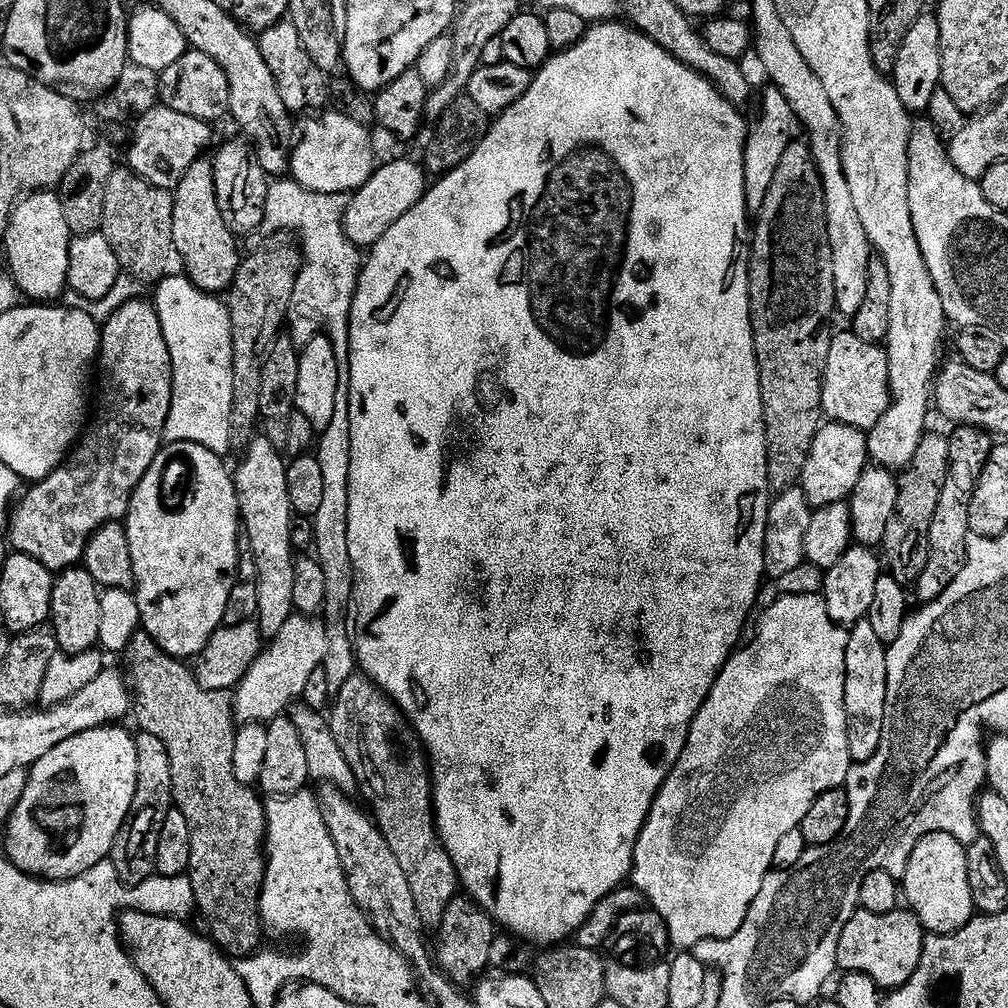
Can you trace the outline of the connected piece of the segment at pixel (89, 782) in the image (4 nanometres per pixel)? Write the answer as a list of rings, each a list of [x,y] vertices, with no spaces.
[[[124,726],[95,728],[74,738],[66,738],[66,742],[58,742],[50,754],[38,758],[38,762],[28,769],[26,791],[22,794],[22,802],[18,802],[6,822],[8,837],[2,844],[2,851],[14,866],[18,866],[18,870],[45,880],[72,880],[111,857],[116,836],[132,809],[138,782],[136,736],[120,727]]]

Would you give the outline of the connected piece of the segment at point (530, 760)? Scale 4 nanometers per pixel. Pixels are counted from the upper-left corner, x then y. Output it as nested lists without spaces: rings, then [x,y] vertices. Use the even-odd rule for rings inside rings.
[[[596,22],[596,23],[593,23],[593,24],[592,24],[592,25],[591,25],[591,27],[589,27],[589,30],[588,30],[588,33],[586,33],[586,35],[584,35],[584,36],[583,36],[583,38],[581,38],[581,39],[580,39],[580,40],[579,40],[579,41],[578,41],[578,43],[577,43],[577,44],[575,44],[575,45],[574,45],[574,46],[573,46],[573,48],[566,48],[566,49],[563,49],[563,50],[560,50],[560,51],[557,51],[557,52],[556,52],[556,53],[555,53],[555,54],[553,54],[553,55],[551,55],[551,56],[549,56],[549,57],[548,57],[548,60],[547,60],[547,62],[546,62],[546,63],[545,63],[545,64],[543,64],[543,66],[541,66],[541,68],[539,68],[539,70],[538,70],[538,71],[537,71],[537,72],[536,72],[536,73],[535,73],[535,75],[533,75],[533,78],[532,78],[532,85],[531,85],[531,86],[530,86],[530,90],[526,90],[526,94],[522,94],[522,98],[518,98],[518,102],[514,102],[514,103],[513,103],[513,104],[512,104],[512,105],[510,105],[510,107],[508,107],[508,109],[507,109],[507,110],[506,110],[506,111],[504,111],[504,112],[502,112],[502,113],[500,113],[500,115],[499,115],[499,116],[497,116],[497,117],[495,117],[495,119],[493,119],[493,120],[492,120],[492,121],[491,121],[491,124],[490,124],[490,127],[489,127],[489,130],[488,130],[488,133],[487,133],[487,134],[486,134],[486,138],[482,138],[482,142],[481,142],[481,143],[480,143],[480,145],[478,145],[478,146],[477,146],[477,148],[476,148],[476,149],[475,149],[475,150],[474,150],[474,154],[470,154],[470,158],[466,158],[466,162],[462,162],[462,163],[461,163],[461,164],[460,164],[460,165],[459,165],[459,166],[458,166],[458,167],[456,167],[456,168],[454,168],[454,169],[451,169],[451,170],[449,170],[449,171],[447,171],[447,172],[445,172],[445,173],[443,173],[443,175],[441,175],[441,176],[440,176],[440,177],[439,177],[439,179],[440,179],[440,181],[438,181],[438,182],[437,182],[437,184],[436,184],[436,181],[435,181],[435,183],[433,183],[433,184],[432,184],[432,185],[431,185],[431,187],[429,187],[429,189],[428,189],[428,191],[427,191],[427,192],[425,192],[425,193],[424,193],[424,196],[423,196],[423,198],[422,198],[422,199],[420,199],[420,201],[419,201],[419,202],[418,202],[418,203],[416,203],[416,204],[415,204],[415,205],[414,205],[414,206],[413,206],[413,208],[411,208],[411,210],[409,210],[409,211],[408,211],[408,212],[407,212],[407,213],[406,213],[406,214],[402,214],[402,218],[398,218],[398,222],[394,222],[394,226],[390,226],[390,230],[386,230],[386,234],[382,234],[382,238],[378,238],[378,242],[377,242],[377,243],[376,243],[376,244],[373,244],[373,245],[372,245],[372,247],[371,247],[371,249],[370,249],[370,251],[369,251],[369,252],[368,252],[368,253],[367,253],[367,256],[366,256],[366,259],[365,259],[365,260],[364,260],[364,261],[363,261],[363,264],[362,264],[362,267],[361,267],[361,269],[360,269],[360,278],[359,278],[359,280],[357,280],[357,281],[356,281],[356,293],[355,293],[355,294],[354,294],[354,298],[353,298],[353,299],[352,299],[352,309],[351,309],[351,310],[350,310],[350,322],[349,322],[349,323],[348,323],[348,351],[349,351],[349,354],[348,354],[348,357],[349,357],[349,358],[350,358],[350,518],[349,518],[349,519],[348,519],[348,537],[349,537],[349,538],[350,538],[350,562],[351,562],[351,563],[352,563],[352,569],[353,569],[353,570],[354,570],[354,586],[353,586],[353,587],[352,587],[352,607],[351,607],[351,612],[350,612],[350,616],[351,616],[351,619],[352,619],[352,620],[353,620],[353,621],[354,621],[354,643],[355,643],[355,646],[356,646],[356,663],[357,663],[357,665],[358,665],[358,668],[359,668],[359,671],[360,671],[360,672],[361,672],[361,673],[363,673],[363,675],[365,675],[365,676],[368,676],[368,677],[369,677],[369,678],[371,678],[371,679],[372,679],[372,681],[374,681],[374,683],[376,683],[376,684],[377,684],[377,686],[378,686],[378,687],[380,687],[380,689],[381,689],[381,690],[382,690],[382,691],[383,691],[383,692],[384,692],[384,693],[386,693],[386,695],[387,695],[387,696],[391,696],[391,698],[392,698],[392,700],[393,700],[393,702],[395,702],[395,703],[396,703],[396,705],[397,705],[397,706],[398,706],[398,707],[400,707],[400,711],[401,711],[401,712],[403,712],[403,714],[404,714],[404,717],[406,717],[406,718],[407,718],[407,720],[409,720],[409,721],[410,721],[410,722],[411,722],[411,724],[412,724],[412,726],[413,726],[413,728],[415,728],[415,730],[416,730],[416,732],[417,732],[417,734],[419,734],[419,736],[420,736],[420,740],[421,740],[421,741],[422,741],[422,743],[424,743],[424,750],[425,750],[425,752],[427,752],[427,753],[428,753],[428,755],[429,755],[429,757],[430,757],[430,771],[431,771],[431,773],[432,773],[432,803],[433,803],[433,805],[434,805],[434,807],[435,807],[435,810],[436,810],[436,829],[437,829],[437,830],[438,830],[438,831],[439,831],[439,832],[440,832],[440,841],[442,841],[442,843],[443,843],[443,844],[444,844],[444,849],[446,849],[446,850],[447,850],[447,851],[448,851],[448,853],[449,853],[449,854],[450,854],[450,858],[451,858],[451,859],[452,859],[452,861],[453,861],[453,862],[454,862],[454,866],[455,866],[455,867],[456,867],[456,879],[457,879],[457,881],[458,881],[458,884],[459,884],[459,887],[460,887],[460,888],[461,888],[461,889],[463,889],[463,891],[464,891],[464,892],[465,892],[465,893],[467,893],[467,895],[468,895],[468,896],[469,896],[469,897],[471,897],[471,899],[473,899],[473,900],[475,900],[475,901],[476,901],[476,903],[477,903],[477,904],[479,904],[479,905],[480,905],[480,907],[482,907],[482,908],[484,908],[484,909],[485,909],[485,910],[486,910],[486,911],[488,911],[488,915],[489,915],[489,916],[491,916],[491,917],[492,917],[492,919],[493,919],[493,920],[495,920],[495,921],[496,921],[496,923],[497,923],[497,925],[499,925],[499,927],[500,927],[500,928],[501,928],[501,929],[503,929],[503,931],[504,931],[504,932],[505,932],[505,933],[508,933],[508,934],[511,934],[511,935],[512,935],[512,936],[514,936],[514,937],[517,937],[517,938],[519,938],[519,939],[520,939],[520,940],[522,940],[522,941],[524,941],[524,942],[527,942],[527,943],[528,943],[528,944],[529,944],[529,945],[532,945],[532,946],[534,946],[534,944],[544,944],[544,945],[540,945],[540,946],[560,946],[560,945],[563,945],[563,944],[564,944],[564,943],[565,943],[565,941],[567,941],[567,940],[564,940],[564,939],[566,939],[566,938],[567,938],[567,936],[568,936],[568,939],[569,939],[569,938],[572,938],[572,937],[575,937],[575,934],[576,934],[576,932],[577,932],[577,930],[578,930],[578,929],[579,929],[579,928],[580,928],[580,927],[581,927],[581,926],[582,926],[582,922],[586,922],[586,918],[587,918],[587,917],[588,917],[588,916],[589,916],[589,915],[590,915],[590,914],[591,914],[591,912],[592,912],[592,911],[593,911],[593,910],[594,910],[594,906],[598,906],[598,902],[602,902],[602,901],[603,901],[603,900],[605,900],[605,899],[606,899],[606,897],[607,897],[607,896],[608,896],[608,895],[610,895],[610,893],[611,893],[611,892],[614,892],[614,891],[616,891],[616,889],[617,889],[617,888],[619,888],[619,887],[621,887],[621,885],[623,885],[623,884],[624,884],[624,883],[625,883],[625,881],[627,881],[627,880],[628,880],[628,879],[629,879],[629,877],[631,877],[631,875],[632,875],[632,863],[633,863],[633,862],[634,862],[634,850],[635,850],[635,849],[636,849],[636,843],[637,843],[637,842],[638,842],[638,838],[639,838],[639,837],[640,837],[640,831],[641,831],[641,830],[642,830],[642,826],[643,826],[643,825],[644,825],[644,823],[645,823],[645,822],[646,822],[646,818],[647,818],[647,817],[648,817],[648,815],[649,815],[649,814],[650,814],[650,810],[651,810],[651,809],[652,809],[652,807],[653,807],[653,806],[654,806],[654,800],[655,800],[655,798],[656,798],[656,795],[657,795],[657,794],[658,794],[658,790],[659,790],[659,789],[660,789],[660,787],[661,787],[661,786],[662,786],[662,785],[663,785],[663,784],[664,784],[664,783],[665,783],[665,782],[666,782],[666,778],[667,778],[667,777],[668,777],[668,775],[669,775],[669,774],[671,774],[671,772],[672,772],[672,771],[673,771],[673,770],[674,770],[674,766],[675,766],[675,765],[676,765],[676,763],[677,763],[677,762],[678,762],[678,758],[682,758],[682,750],[683,750],[683,749],[684,749],[684,747],[685,747],[685,746],[686,746],[686,738],[687,738],[687,737],[688,737],[688,727],[689,727],[689,726],[691,726],[691,724],[692,724],[692,723],[693,723],[693,722],[694,722],[694,718],[695,718],[695,717],[696,717],[696,715],[697,715],[697,714],[698,714],[698,710],[699,710],[699,709],[700,709],[700,708],[701,708],[701,707],[702,707],[702,706],[703,706],[703,704],[704,704],[704,703],[705,703],[705,702],[706,702],[706,698],[707,698],[707,697],[708,697],[708,695],[709,695],[709,694],[710,694],[710,690],[711,690],[711,689],[712,689],[712,687],[713,687],[713,686],[714,686],[714,682],[715,682],[715,681],[716,681],[716,679],[717,679],[717,678],[718,678],[718,674],[719,674],[719,673],[720,673],[720,672],[721,672],[721,671],[722,671],[722,669],[723,669],[723,668],[724,668],[724,667],[725,667],[725,666],[726,666],[726,662],[727,662],[727,661],[728,661],[728,660],[729,660],[729,658],[730,658],[730,657],[732,657],[732,654],[733,654],[733,652],[735,652],[735,651],[737,651],[737,648],[738,648],[738,645],[739,645],[739,644],[740,644],[740,643],[741,643],[741,640],[740,640],[740,635],[742,635],[742,634],[743,634],[743,632],[744,632],[744,623],[746,623],[746,622],[747,622],[747,620],[748,620],[748,615],[750,615],[750,614],[751,614],[751,612],[752,612],[752,607],[754,607],[754,606],[755,606],[755,604],[756,604],[756,599],[757,599],[757,600],[758,600],[758,601],[759,601],[759,600],[760,600],[760,599],[761,599],[761,596],[762,596],[762,585],[763,585],[763,584],[764,584],[764,583],[765,583],[765,580],[766,580],[766,577],[765,577],[765,575],[764,575],[764,543],[765,543],[765,542],[766,542],[766,522],[767,522],[767,521],[768,521],[768,506],[769,506],[769,503],[770,503],[770,496],[769,496],[769,493],[768,493],[768,491],[769,491],[769,487],[768,487],[768,459],[767,459],[767,458],[766,458],[766,426],[765,426],[765,425],[764,425],[764,411],[763,411],[763,410],[762,410],[762,390],[761,390],[761,389],[760,389],[760,371],[759,371],[759,370],[758,370],[758,362],[757,362],[757,361],[756,361],[756,343],[755,343],[755,342],[754,342],[754,338],[753,338],[753,337],[752,337],[752,315],[751,315],[751,314],[750,314],[750,294],[749,294],[749,293],[748,293],[748,261],[749,261],[749,259],[750,259],[750,213],[749,213],[749,210],[748,210],[748,203],[747,203],[747,202],[746,202],[746,194],[745,194],[745,193],[744,193],[744,147],[745,147],[745,146],[746,146],[746,144],[747,144],[747,142],[748,142],[748,130],[749,130],[749,125],[748,125],[748,124],[747,124],[747,123],[746,123],[746,120],[745,120],[745,124],[744,124],[744,120],[743,120],[743,118],[742,118],[742,117],[740,117],[740,112],[741,112],[741,109],[740,109],[740,108],[739,108],[739,107],[737,107],[737,105],[734,105],[734,104],[731,104],[731,102],[729,102],[729,100],[727,100],[727,98],[726,98],[726,97],[724,97],[724,95],[722,95],[722,93],[721,93],[721,92],[719,92],[719,90],[717,90],[717,88],[716,88],[716,85],[714,85],[714,84],[711,84],[711,83],[710,83],[710,81],[708,81],[708,80],[707,80],[707,78],[706,78],[706,77],[704,77],[704,75],[702,75],[702,73],[701,73],[701,72],[696,72],[696,71],[695,71],[695,70],[694,70],[694,69],[693,69],[693,68],[691,68],[691,67],[690,67],[690,66],[688,66],[688,65],[686,65],[686,64],[683,64],[683,62],[682,62],[682,61],[680,61],[680,59],[678,59],[678,58],[677,58],[677,57],[676,57],[676,56],[672,56],[672,55],[671,55],[671,54],[669,54],[669,53],[668,53],[668,52],[667,52],[667,51],[666,51],[666,50],[664,50],[664,49],[663,49],[663,48],[662,48],[662,46],[658,46],[658,45],[657,45],[657,44],[656,44],[656,43],[654,43],[654,42],[653,42],[653,41],[652,41],[652,39],[651,39],[651,38],[649,38],[649,36],[646,36],[646,35],[644,35],[644,33],[643,33],[643,32],[639,32],[639,31],[638,31],[638,29],[637,29],[637,28],[634,28],[634,27],[631,27],[631,26],[629,26],[629,25],[628,25],[628,24],[627,24],[627,23],[624,23],[624,24],[625,24],[625,25],[624,25],[624,24],[616,24],[616,23],[617,23],[617,22]]]

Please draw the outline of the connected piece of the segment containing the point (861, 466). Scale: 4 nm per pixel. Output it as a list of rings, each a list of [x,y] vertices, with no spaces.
[[[828,422],[818,430],[814,446],[810,446],[810,458],[806,462],[799,487],[803,488],[813,509],[842,504],[851,497],[854,486],[858,486],[858,478],[862,478],[869,464],[867,435],[854,426]]]

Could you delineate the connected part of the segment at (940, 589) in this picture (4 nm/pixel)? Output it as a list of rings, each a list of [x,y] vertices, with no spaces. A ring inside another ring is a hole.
[[[960,426],[955,431],[956,433],[948,436],[950,470],[946,486],[942,486],[942,498],[938,498],[938,510],[934,510],[934,522],[930,522],[926,570],[922,570],[914,585],[914,591],[921,605],[937,600],[948,589],[950,582],[954,582],[954,578],[962,574],[964,563],[968,560],[968,541],[972,536],[970,502],[978,478],[994,447],[993,437],[982,428]]]

